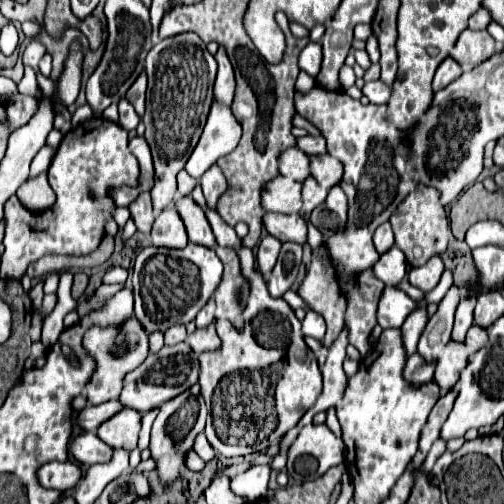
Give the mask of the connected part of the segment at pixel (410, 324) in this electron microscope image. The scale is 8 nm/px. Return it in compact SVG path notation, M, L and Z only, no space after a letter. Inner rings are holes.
M417 310L409 320L405 320L405 324L401 326L401 338L403 338L403 346L405 346L405 352L407 352L407 358L411 354L415 354L417 350L417 340L423 332L427 324L427 310Z

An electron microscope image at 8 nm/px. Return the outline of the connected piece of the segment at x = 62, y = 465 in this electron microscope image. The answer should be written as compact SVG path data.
M47 462L37 470L37 480L43 488L53 488L59 492L71 490L81 478L81 470L75 462Z

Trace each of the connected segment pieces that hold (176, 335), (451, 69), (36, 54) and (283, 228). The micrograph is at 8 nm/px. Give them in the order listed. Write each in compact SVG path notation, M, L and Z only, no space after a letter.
M173 326L173 328L169 328L167 332L165 332L165 344L177 344L177 342L183 342L185 340L185 336L187 336L187 332L185 332L185 326Z
M449 56L449 58L445 58L445 60L439 64L437 72L435 72L433 90L437 92L437 90L445 88L445 86L447 86L447 84L451 84L453 80L457 80L457 76L461 76L461 66L459 66L451 56Z
M29 42L25 52L23 52L23 64L37 68L39 60L43 58L43 54L45 54L45 46L41 42Z
M265 214L263 226L271 236L275 236L281 242L307 242L307 222L299 214Z

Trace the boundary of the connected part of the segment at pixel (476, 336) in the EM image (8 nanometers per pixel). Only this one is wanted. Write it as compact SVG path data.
M471 326L469 332L467 332L467 338L465 338L465 346L469 350L469 354L477 354L483 346L487 344L487 332L483 328L477 328L477 326Z

